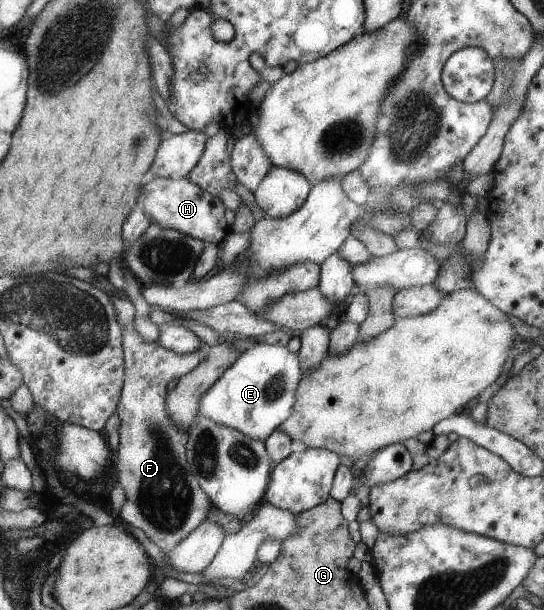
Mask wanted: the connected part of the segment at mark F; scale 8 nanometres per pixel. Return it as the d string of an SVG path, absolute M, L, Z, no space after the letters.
M115 295L111 299L115 301L120 327L123 327L123 354L126 356L126 385L122 389L116 410L121 419L119 448L115 453L113 467L115 482L124 489L127 497L126 503L121 508L120 517L126 524L142 529L152 543L158 545L163 552L168 552L208 518L212 511L212 503L200 487L198 477L187 459L189 433L175 424L175 420L171 418L171 412L167 410L166 385L174 377L182 378L183 375L198 367L204 359L208 359L212 347L202 343L196 351L180 354L160 345L158 340L144 341L133 326L134 304L128 297Z

